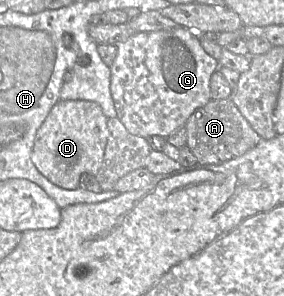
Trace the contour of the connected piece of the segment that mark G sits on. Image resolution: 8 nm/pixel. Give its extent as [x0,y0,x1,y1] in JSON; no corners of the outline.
[110,27,219,138]

